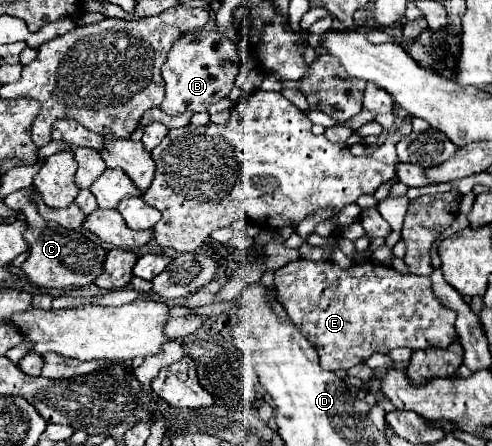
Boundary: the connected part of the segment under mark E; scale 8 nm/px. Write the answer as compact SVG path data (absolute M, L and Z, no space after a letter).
M298 259L282 269L276 271L274 287L280 293L282 305L288 317L294 321L296 327L308 335L318 347L320 365L326 371L350 369L358 363L366 363L366 359L374 353L390 353L396 347L410 347L410 349L446 349L454 339L454 321L456 311L444 307L432 291L430 277L418 275L402 275L390 265L378 265L374 261L352 263L348 269L338 267L336 261L312 261L312 259Z

